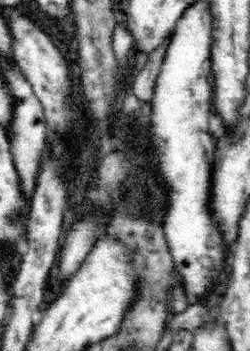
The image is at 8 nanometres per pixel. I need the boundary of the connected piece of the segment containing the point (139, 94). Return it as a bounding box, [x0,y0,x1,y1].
[130,39,167,101]

